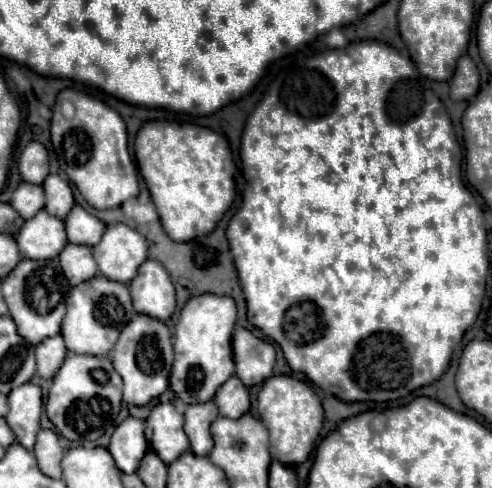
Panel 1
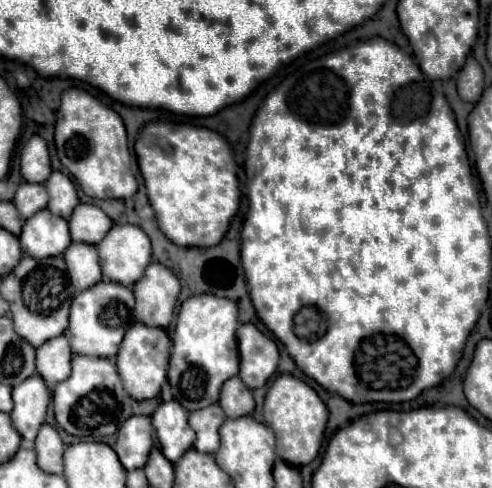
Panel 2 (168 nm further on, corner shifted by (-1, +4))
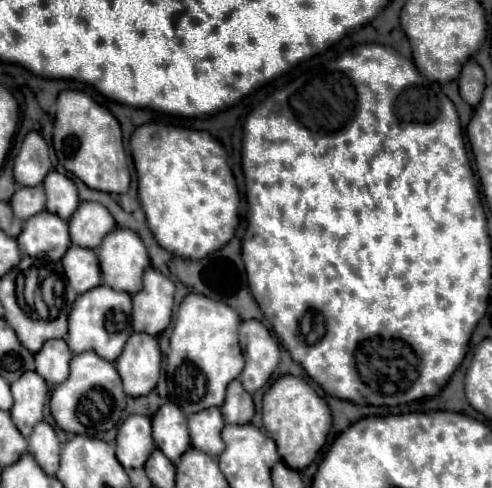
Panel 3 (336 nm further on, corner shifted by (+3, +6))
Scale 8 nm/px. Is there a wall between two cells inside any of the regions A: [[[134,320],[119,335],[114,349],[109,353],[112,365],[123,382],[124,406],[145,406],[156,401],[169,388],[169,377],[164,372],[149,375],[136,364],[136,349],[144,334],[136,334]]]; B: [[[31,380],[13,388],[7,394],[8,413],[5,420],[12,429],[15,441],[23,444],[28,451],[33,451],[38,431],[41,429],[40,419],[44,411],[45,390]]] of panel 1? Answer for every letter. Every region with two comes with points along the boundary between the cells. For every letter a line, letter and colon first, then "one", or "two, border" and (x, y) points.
A: one
B: one

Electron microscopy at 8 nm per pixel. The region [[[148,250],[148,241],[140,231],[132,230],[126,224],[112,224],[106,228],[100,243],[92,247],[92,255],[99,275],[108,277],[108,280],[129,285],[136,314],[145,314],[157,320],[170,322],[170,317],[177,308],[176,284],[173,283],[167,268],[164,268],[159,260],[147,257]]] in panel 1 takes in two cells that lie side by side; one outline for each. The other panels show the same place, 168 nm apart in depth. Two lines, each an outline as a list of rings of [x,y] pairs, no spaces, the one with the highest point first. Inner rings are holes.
[[[126,224],[108,226],[100,243],[92,247],[99,275],[129,285],[138,268],[148,259],[148,241]]]
[[[146,259],[133,280],[129,281],[135,313],[170,322],[170,317],[177,308],[175,288],[176,284],[167,268],[159,260]]]

